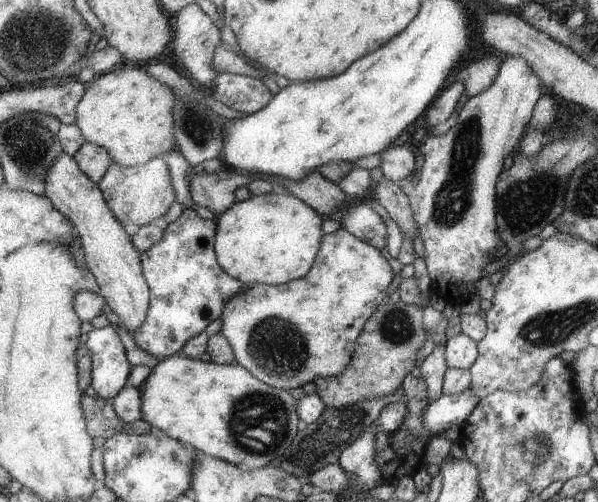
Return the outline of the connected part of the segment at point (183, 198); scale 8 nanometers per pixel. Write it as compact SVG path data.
M170 151L164 155L168 159L168 169L170 169L170 179L176 191L176 201L184 207L184 209L192 209L194 211L194 201L190 197L190 181L194 177L194 169L192 165L176 151Z

